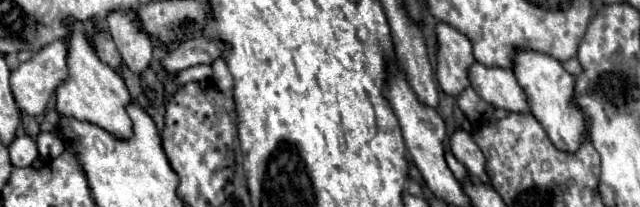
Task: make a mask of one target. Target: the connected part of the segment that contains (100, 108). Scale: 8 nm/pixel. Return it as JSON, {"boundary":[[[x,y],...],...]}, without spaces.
{"boundary":[[[68,19],[68,23],[72,23],[72,31],[68,35],[70,77],[56,89],[56,109],[62,115],[76,115],[76,119],[88,119],[88,123],[96,123],[98,127],[104,127],[104,131],[112,131],[112,135],[132,135],[132,119],[128,119],[128,111],[124,111],[124,103],[132,103],[132,97],[124,79],[98,59],[94,47],[84,37],[84,25],[72,19]]]}

